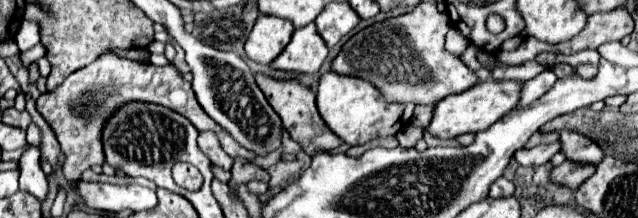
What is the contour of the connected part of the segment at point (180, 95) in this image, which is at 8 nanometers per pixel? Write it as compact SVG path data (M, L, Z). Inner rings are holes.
M106 54L106 56L100 56L100 60L94 60L92 64L72 72L54 92L46 92L36 100L36 110L44 116L44 120L54 130L62 146L62 154L66 156L62 166L66 178L80 178L82 172L88 170L90 166L104 162L104 152L100 142L102 126L118 106L130 100L144 100L144 102L154 102L154 104L172 108L174 112L186 116L198 132L202 130L216 132L222 148L232 158L236 156L242 156L248 160L256 158L256 152L248 152L246 148L240 148L240 144L236 144L232 136L228 136L228 132L224 132L218 124L212 124L212 118L198 103L191 83L184 82L182 74L172 64L160 68L154 64L124 60L116 54Z

